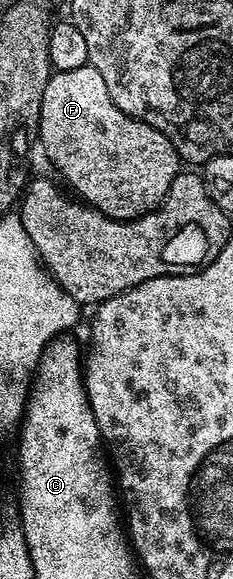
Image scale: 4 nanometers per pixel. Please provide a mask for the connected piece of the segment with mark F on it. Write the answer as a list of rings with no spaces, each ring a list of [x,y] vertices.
[[[91,66],[72,67],[66,71],[54,70],[46,81],[39,98],[41,112],[37,115],[37,135],[41,138],[41,147],[45,155],[57,166],[57,171],[78,191],[76,194],[88,206],[122,220],[136,212],[144,199],[152,195],[160,196],[174,177],[179,174],[179,156],[163,133],[119,109],[99,77],[99,69]]]

